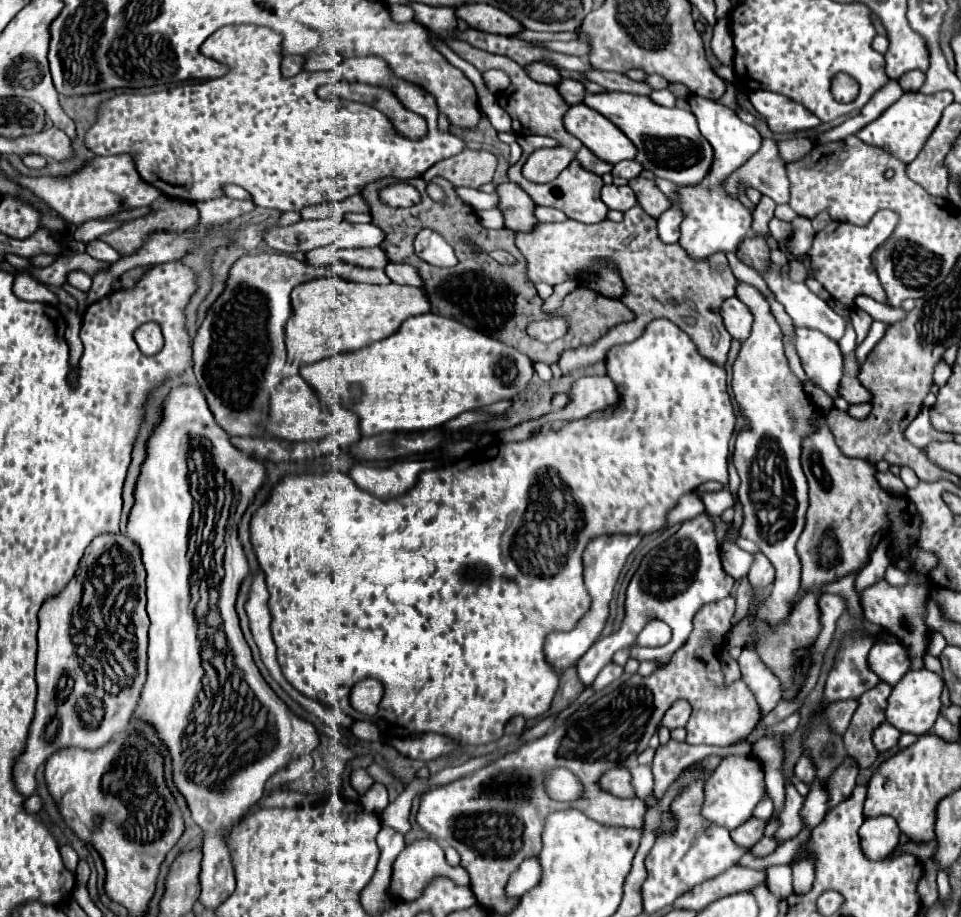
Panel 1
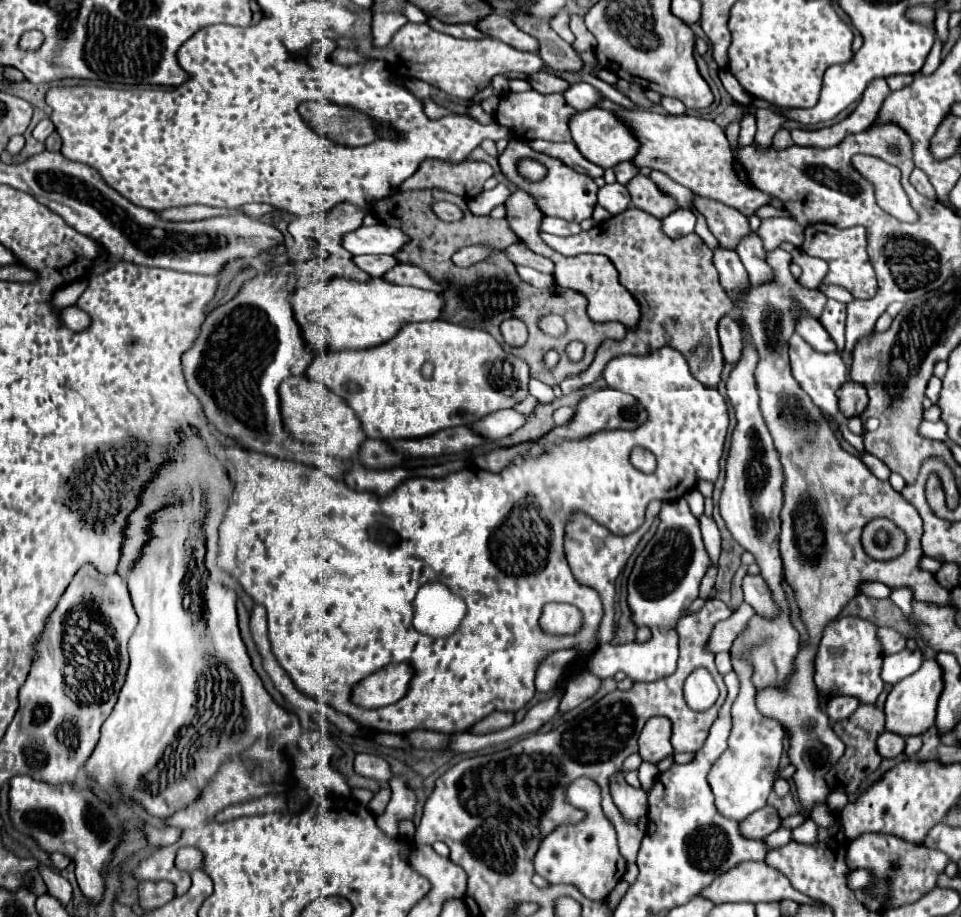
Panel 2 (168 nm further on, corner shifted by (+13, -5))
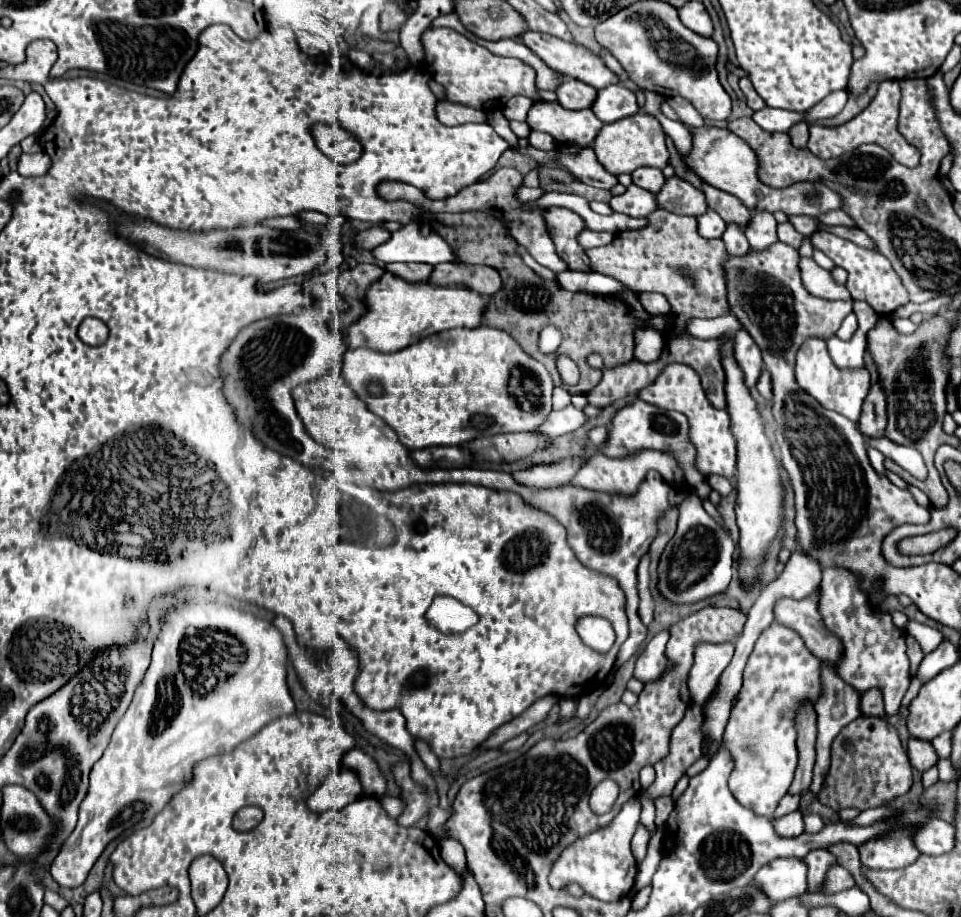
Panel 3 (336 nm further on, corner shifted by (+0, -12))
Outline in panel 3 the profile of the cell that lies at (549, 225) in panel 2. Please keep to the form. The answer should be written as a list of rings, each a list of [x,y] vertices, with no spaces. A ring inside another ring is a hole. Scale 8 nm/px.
[[[584,230],[578,236],[578,242],[582,248],[596,248],[596,246],[608,246],[614,240],[614,234],[610,232],[592,232],[592,230]]]

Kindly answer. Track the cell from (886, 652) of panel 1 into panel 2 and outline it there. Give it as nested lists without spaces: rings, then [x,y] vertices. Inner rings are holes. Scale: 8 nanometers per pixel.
[[[901,651],[895,655],[883,657],[883,667],[881,667],[881,679],[889,685],[899,683],[907,675],[915,673],[923,663],[923,653],[921,651]]]

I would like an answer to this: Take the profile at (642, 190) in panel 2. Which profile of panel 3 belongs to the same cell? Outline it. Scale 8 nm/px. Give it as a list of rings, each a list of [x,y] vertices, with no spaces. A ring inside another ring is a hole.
[[[672,176],[666,180],[666,186],[656,194],[658,206],[666,208],[674,214],[700,216],[706,212],[706,200],[702,190],[694,188],[688,180],[680,176]]]

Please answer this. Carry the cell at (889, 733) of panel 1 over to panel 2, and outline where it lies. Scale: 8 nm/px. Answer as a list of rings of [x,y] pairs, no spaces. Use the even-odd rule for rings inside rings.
[[[885,731],[885,733],[881,733],[881,737],[877,737],[877,753],[881,753],[887,759],[901,755],[903,747],[905,747],[905,741],[901,735]]]

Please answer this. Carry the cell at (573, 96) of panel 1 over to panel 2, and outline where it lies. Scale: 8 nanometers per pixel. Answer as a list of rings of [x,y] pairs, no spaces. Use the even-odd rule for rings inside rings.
[[[589,83],[569,85],[569,89],[563,93],[563,97],[575,111],[585,111],[585,109],[593,107],[601,99],[601,95]]]

